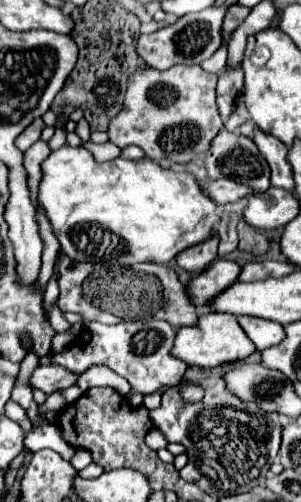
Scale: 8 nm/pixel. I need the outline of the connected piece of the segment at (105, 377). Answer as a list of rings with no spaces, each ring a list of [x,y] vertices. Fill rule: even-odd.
[[[94,365],[87,371],[83,371],[77,379],[77,387],[81,391],[87,391],[95,385],[111,385],[115,387],[121,395],[127,395],[131,391],[131,386],[128,381],[122,377],[119,377],[117,373],[105,366]]]

